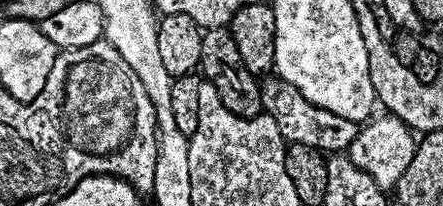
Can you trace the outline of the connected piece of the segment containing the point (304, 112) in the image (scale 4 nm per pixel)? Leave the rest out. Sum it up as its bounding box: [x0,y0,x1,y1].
[261,77,359,152]

